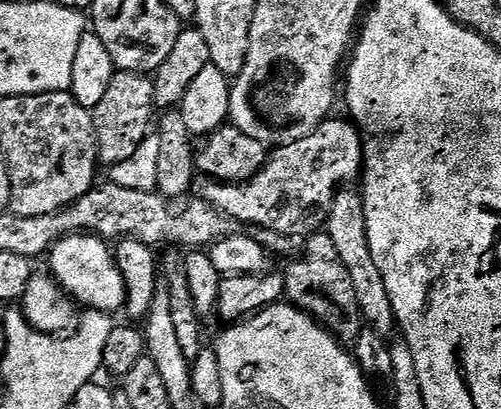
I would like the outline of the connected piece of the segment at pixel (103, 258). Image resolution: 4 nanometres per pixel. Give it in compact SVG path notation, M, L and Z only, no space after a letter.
M71 234L62 237L56 245L56 250L48 256L49 271L56 274L63 289L79 305L89 306L91 309L102 309L113 313L114 307L121 305L126 299L126 287L122 281L122 272L118 269L115 257L108 249L107 241L89 234Z

